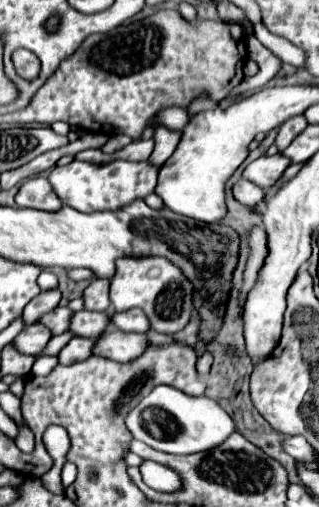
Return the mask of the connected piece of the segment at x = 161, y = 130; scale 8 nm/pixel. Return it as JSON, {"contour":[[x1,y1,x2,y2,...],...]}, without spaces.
{"contour":[[158,126,156,128,156,134,154,134,156,146,154,146,154,152,150,154,148,162,152,166,162,166,168,160,168,156,176,150,176,146,180,142,180,136,182,134,178,130,170,130,166,126]]}

